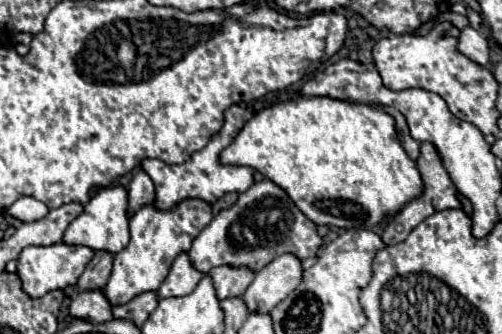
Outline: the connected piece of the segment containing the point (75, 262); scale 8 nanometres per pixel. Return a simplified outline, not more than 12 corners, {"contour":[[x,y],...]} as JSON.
{"contour":[[27,246],[17,276],[29,298],[73,286],[87,246]]}

